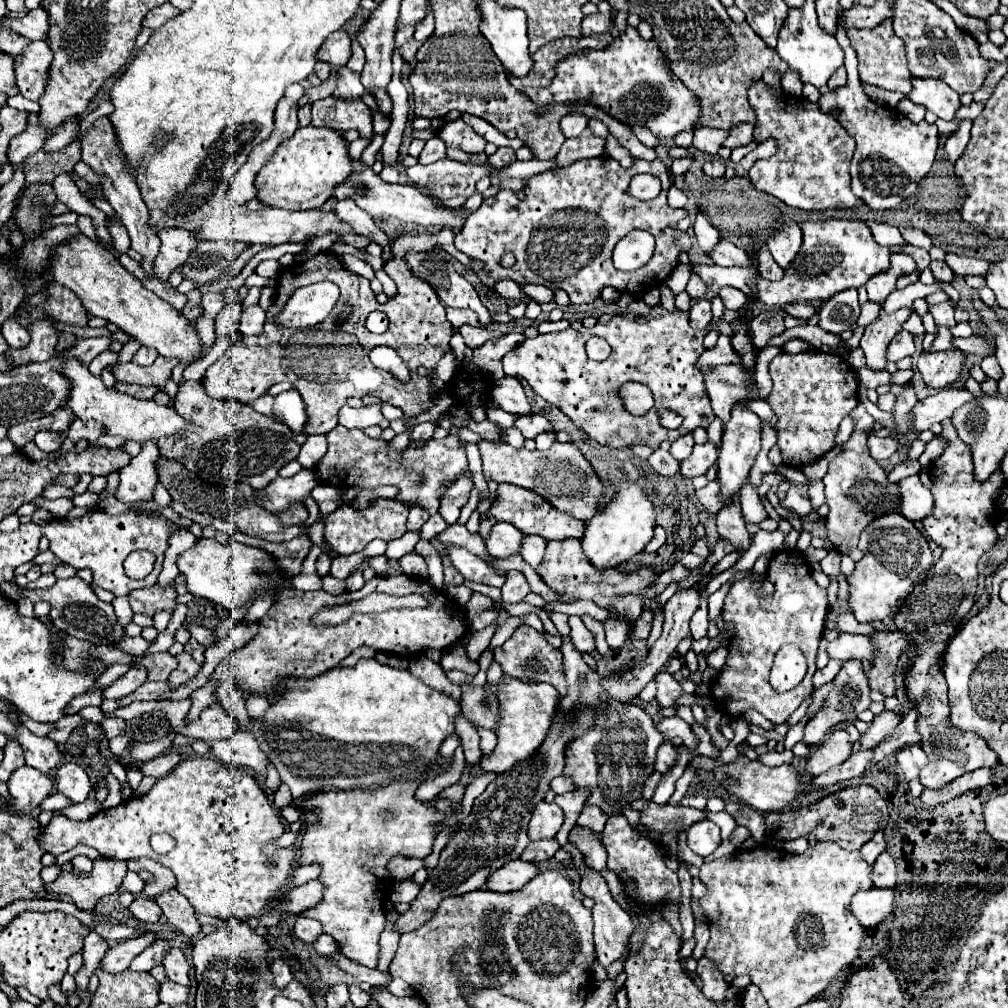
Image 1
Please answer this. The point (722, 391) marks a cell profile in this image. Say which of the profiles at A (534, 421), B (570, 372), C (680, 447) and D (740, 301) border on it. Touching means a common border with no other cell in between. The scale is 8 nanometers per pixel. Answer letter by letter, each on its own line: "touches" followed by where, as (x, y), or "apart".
A: apart
B: touches (708, 396)
C: apart
D: apart

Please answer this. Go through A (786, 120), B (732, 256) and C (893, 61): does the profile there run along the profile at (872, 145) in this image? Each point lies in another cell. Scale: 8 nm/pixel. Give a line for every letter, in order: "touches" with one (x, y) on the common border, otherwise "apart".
A: touches (851, 156)
B: apart
C: touches (855, 53)

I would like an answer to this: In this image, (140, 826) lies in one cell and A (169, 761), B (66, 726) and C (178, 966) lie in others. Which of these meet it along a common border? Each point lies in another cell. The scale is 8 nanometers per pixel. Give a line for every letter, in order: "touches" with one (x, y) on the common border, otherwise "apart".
A: touches (170, 771)
B: apart
C: apart

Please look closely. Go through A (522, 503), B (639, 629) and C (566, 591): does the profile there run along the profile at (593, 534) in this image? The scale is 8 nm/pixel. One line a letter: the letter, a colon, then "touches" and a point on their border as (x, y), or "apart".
A: touches (584, 531)
B: apart
C: touches (593, 563)

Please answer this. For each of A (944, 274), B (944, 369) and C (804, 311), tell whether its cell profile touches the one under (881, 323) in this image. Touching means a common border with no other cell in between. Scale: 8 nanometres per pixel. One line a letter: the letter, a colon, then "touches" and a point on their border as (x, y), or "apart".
A: apart
B: apart
C: apart

